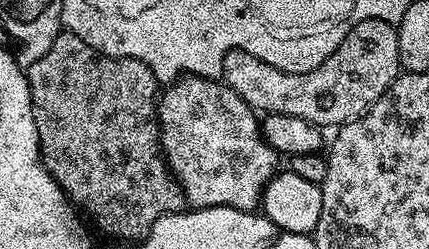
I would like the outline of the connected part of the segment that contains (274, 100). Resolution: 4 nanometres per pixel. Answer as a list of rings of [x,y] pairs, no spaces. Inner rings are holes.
[[[376,17],[354,25],[333,54],[322,65],[306,73],[279,71],[279,67],[271,67],[271,63],[263,63],[263,59],[255,59],[255,55],[247,51],[232,49],[227,51],[223,59],[221,77],[224,84],[233,88],[235,95],[239,95],[255,111],[260,111],[262,114],[295,115],[295,119],[307,119],[318,127],[326,127],[325,125],[340,127],[345,122],[360,117],[372,107],[389,90],[391,83],[401,72],[401,52],[396,28],[390,22],[381,21]]]

